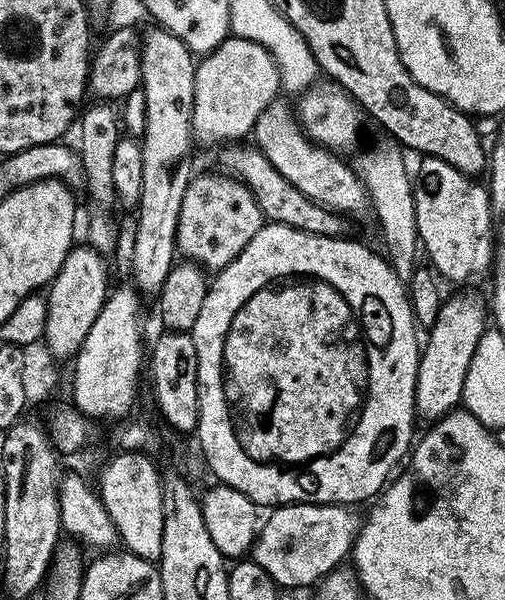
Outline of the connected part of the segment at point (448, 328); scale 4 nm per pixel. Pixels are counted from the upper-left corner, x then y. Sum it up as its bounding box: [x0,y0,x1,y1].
[415,293,487,423]

